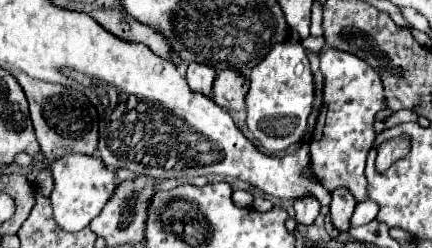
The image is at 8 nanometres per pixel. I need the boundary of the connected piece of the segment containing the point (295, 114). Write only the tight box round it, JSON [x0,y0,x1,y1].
[247,42,311,152]

